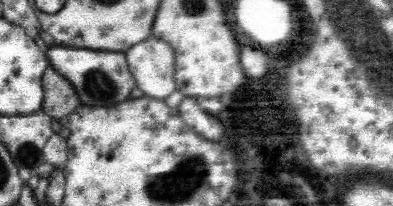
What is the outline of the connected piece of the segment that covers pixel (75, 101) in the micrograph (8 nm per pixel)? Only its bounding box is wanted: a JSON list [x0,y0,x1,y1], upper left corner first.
[41,65,81,119]

